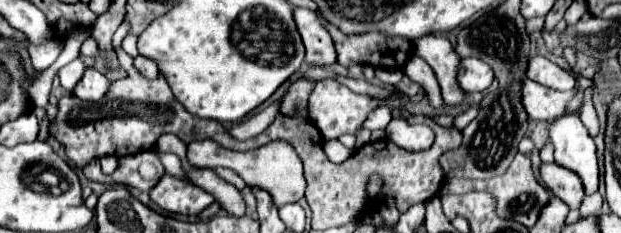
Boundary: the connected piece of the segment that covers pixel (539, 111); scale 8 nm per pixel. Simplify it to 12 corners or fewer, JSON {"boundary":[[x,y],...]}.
{"boundary":[[582,77],[570,92],[522,78],[522,106],[530,120],[554,120],[568,100],[593,80]]}

